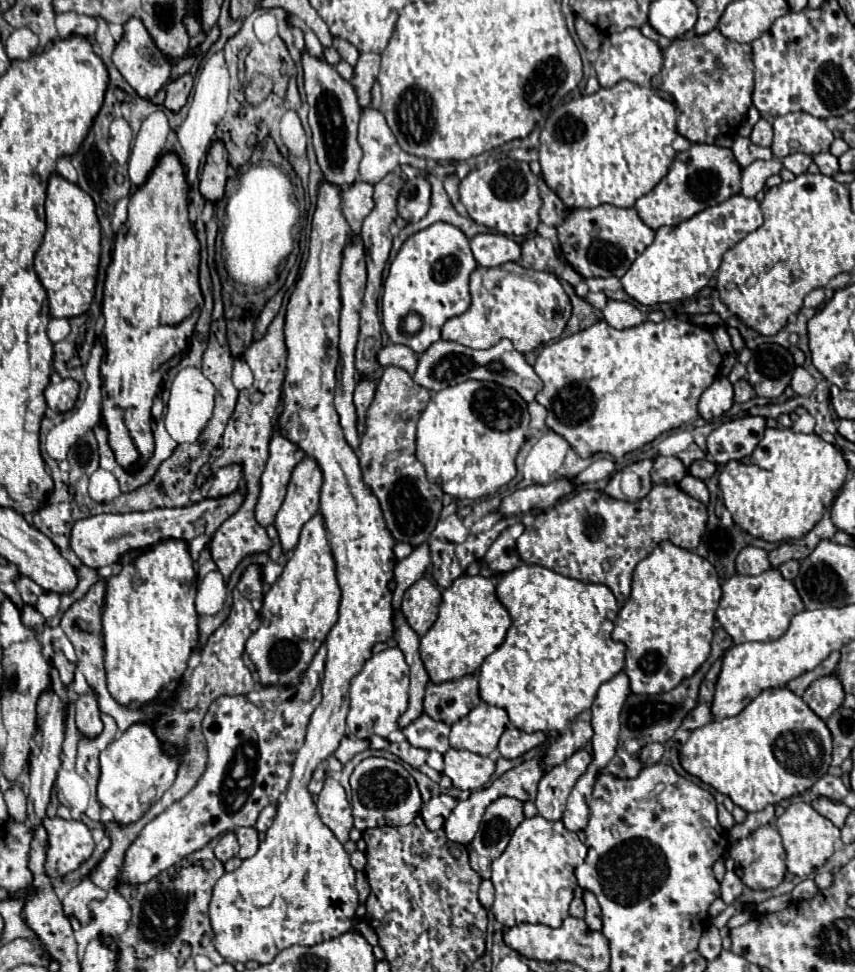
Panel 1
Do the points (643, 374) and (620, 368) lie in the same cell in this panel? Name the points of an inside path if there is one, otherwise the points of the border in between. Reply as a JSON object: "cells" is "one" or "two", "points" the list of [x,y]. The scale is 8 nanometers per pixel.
{"cells":"one","points":[[632,369]]}

